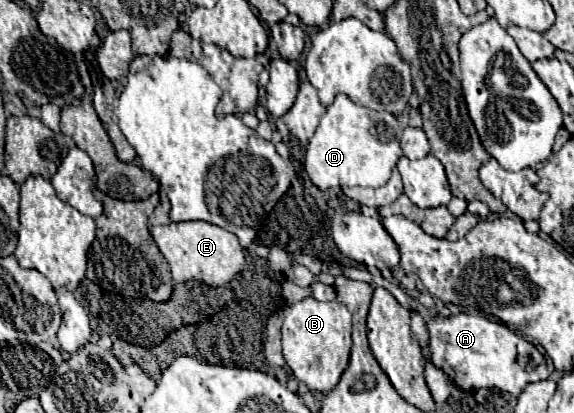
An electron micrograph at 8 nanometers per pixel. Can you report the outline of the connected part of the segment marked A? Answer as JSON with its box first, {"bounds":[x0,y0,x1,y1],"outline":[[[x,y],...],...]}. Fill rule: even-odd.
{"bounds":[426,312,548,396],"outline":[[[460,312],[456,316],[434,316],[426,320],[428,328],[428,350],[430,360],[436,368],[444,370],[448,380],[464,392],[476,392],[480,388],[498,388],[512,396],[520,392],[530,382],[540,382],[548,378],[548,368],[544,356],[522,336],[514,334],[502,322],[492,322],[486,316],[472,316]]]}

